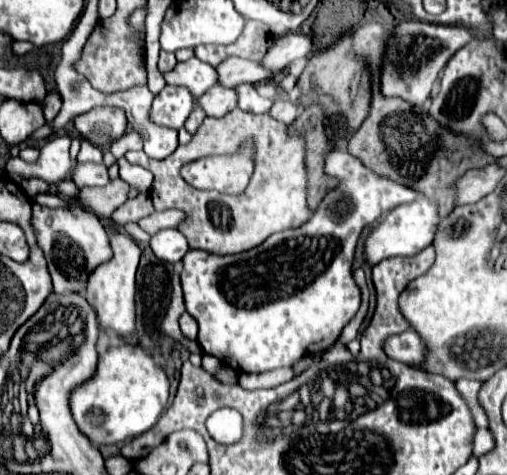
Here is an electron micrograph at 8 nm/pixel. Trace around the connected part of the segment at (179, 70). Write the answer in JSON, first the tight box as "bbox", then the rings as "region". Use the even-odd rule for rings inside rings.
{"bbox":[163,58,217,98],"region":[[[191,58],[187,62],[177,62],[171,72],[163,72],[167,84],[187,86],[195,98],[203,96],[211,86],[217,84],[217,72],[213,66]]]}

